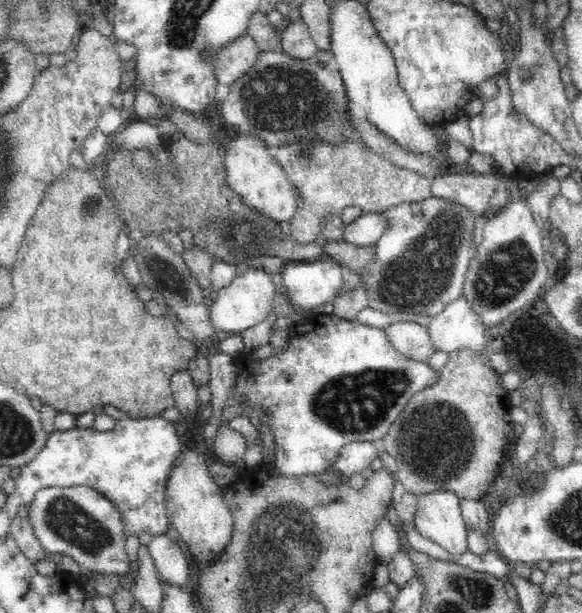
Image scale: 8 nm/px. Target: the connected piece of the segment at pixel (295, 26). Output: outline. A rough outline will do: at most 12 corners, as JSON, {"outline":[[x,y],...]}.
{"outline":[[300,18],[281,33],[281,48],[291,57],[314,60],[319,51]]}

